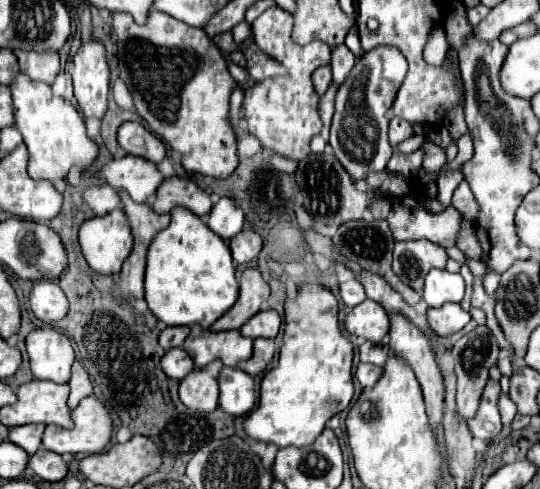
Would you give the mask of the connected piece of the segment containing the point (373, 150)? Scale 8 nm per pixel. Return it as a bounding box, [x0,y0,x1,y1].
[328,46,406,184]

